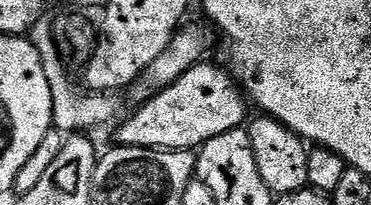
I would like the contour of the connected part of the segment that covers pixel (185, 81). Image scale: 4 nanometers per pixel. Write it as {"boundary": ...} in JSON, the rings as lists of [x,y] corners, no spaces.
{"boundary":[[[204,60],[199,65],[189,68],[176,82],[169,84],[158,94],[151,95],[138,107],[136,114],[131,114],[119,126],[118,145],[133,148],[149,148],[150,150],[190,150],[198,151],[213,136],[221,136],[221,132],[240,129],[248,121],[248,99],[241,89],[240,83],[226,69],[214,66],[211,60]]]}

